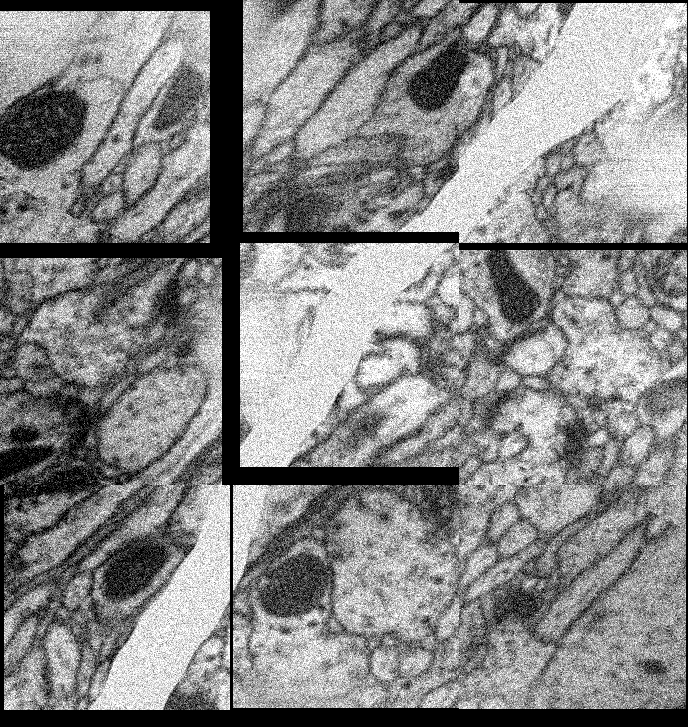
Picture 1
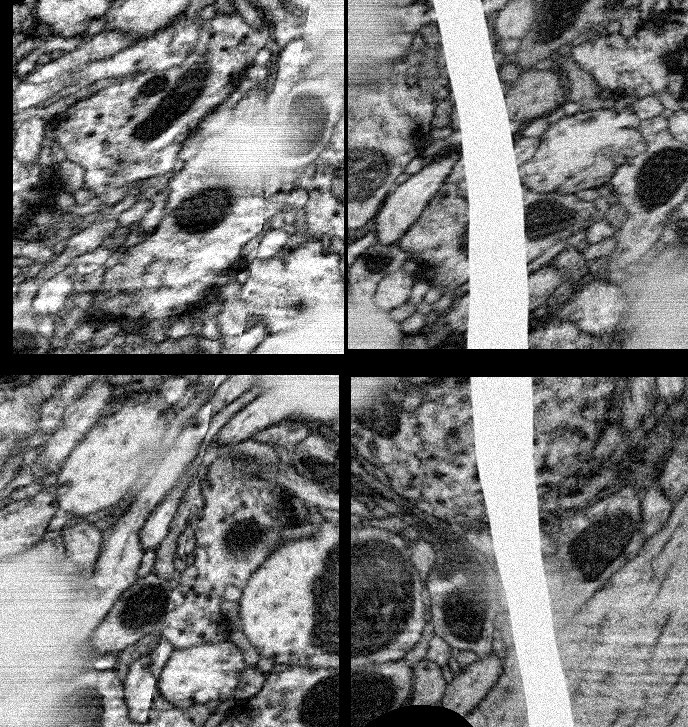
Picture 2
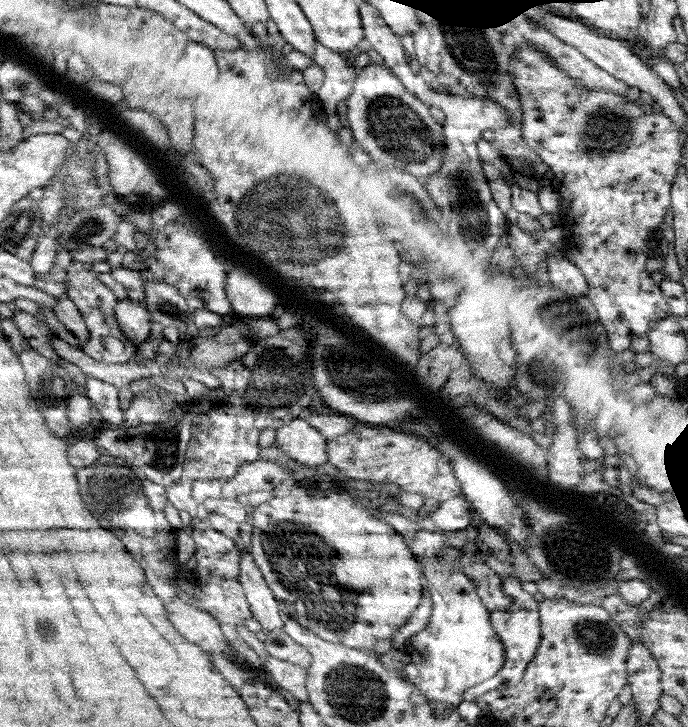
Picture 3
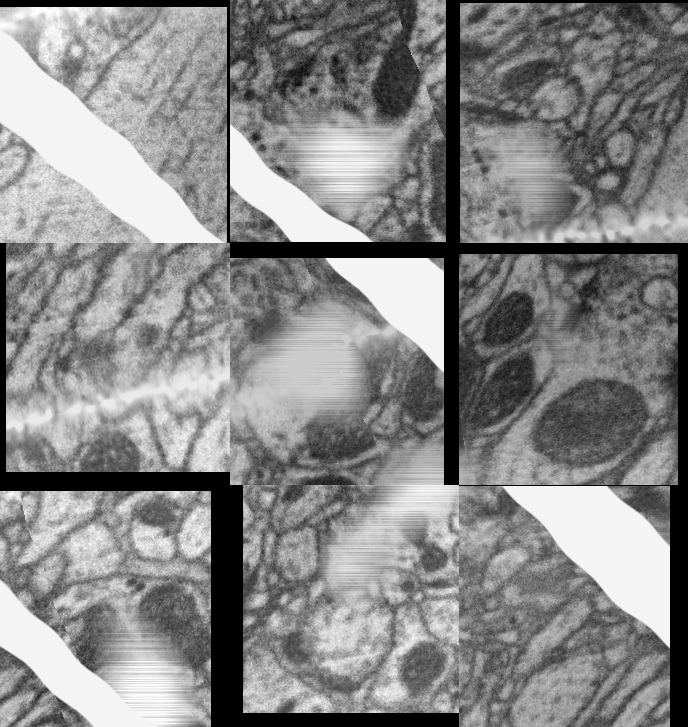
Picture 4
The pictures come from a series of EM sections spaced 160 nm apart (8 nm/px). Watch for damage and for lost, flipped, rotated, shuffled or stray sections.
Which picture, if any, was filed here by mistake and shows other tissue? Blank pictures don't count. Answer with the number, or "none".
none

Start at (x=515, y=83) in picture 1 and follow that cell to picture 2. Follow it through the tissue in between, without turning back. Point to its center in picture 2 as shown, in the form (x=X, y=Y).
(x=536, y=94)

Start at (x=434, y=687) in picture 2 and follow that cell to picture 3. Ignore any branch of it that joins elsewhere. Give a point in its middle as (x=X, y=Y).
(x=278, y=645)

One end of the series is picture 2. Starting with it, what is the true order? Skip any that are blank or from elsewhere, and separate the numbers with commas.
2, 4, 3, 1

